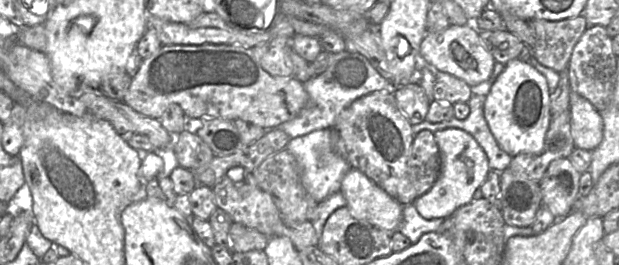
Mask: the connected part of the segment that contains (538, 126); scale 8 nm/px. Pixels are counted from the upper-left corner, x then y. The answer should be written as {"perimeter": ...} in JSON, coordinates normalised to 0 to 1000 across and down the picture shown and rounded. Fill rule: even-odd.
{"perimeter":[[[829,226],[814,249],[792,332],[782,389],[782,442],[811,566],[824,589],[871,577],[890,457],[882,298],[853,238]]]}

